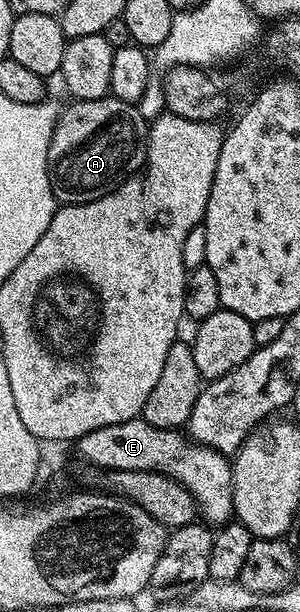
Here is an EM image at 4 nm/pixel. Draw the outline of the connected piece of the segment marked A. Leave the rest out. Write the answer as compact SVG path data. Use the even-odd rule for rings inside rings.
M73 100L70 103L70 108L60 113L57 117L57 125L51 134L51 146L47 150L47 183L53 188L53 199L57 201L58 205L64 206L67 204L86 204L92 200L103 198L108 192L114 192L124 180L134 176L135 173L141 170L145 164L145 155L147 154L147 146L149 145L149 124L142 114L140 107L136 104L128 104L122 100L110 103L110 108L101 108L105 106L98 106L92 100Z

